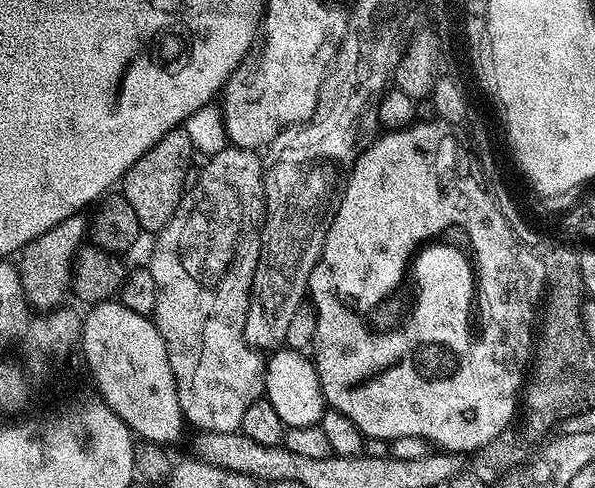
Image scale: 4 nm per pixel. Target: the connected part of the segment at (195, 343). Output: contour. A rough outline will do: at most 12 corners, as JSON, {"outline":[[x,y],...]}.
{"outline":[[231,145],[155,236],[185,420],[240,431],[264,164]]}

